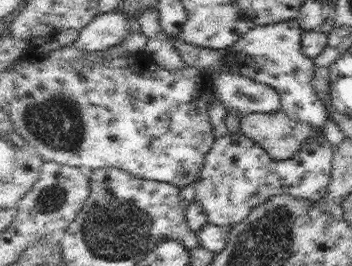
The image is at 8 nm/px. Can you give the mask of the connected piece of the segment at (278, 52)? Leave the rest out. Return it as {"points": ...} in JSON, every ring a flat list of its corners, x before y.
{"points":[[298,21,282,22,259,26,243,36,239,43,223,50,225,62,215,68,212,74,237,73,251,77,261,83,273,85,283,101,283,110,292,119,309,122,317,128,325,127,332,117,330,108,315,88,315,69,317,62,304,50,305,29]]}

